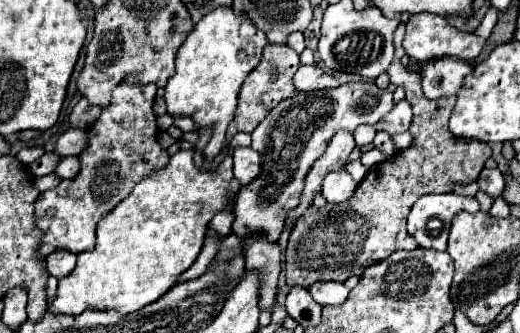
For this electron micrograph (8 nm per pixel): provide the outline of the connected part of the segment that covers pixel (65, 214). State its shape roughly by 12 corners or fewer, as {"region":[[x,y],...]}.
{"region":[[126,80],[76,180],[36,200],[38,256],[82,254],[96,224],[170,156],[156,86]]}

